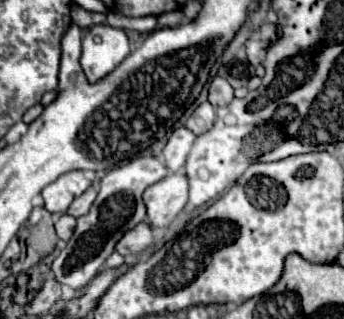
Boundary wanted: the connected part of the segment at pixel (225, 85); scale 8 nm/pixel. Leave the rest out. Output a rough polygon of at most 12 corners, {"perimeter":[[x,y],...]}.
{"perimeter":[[224,77],[210,85],[208,101],[214,107],[228,105],[234,89]]}

